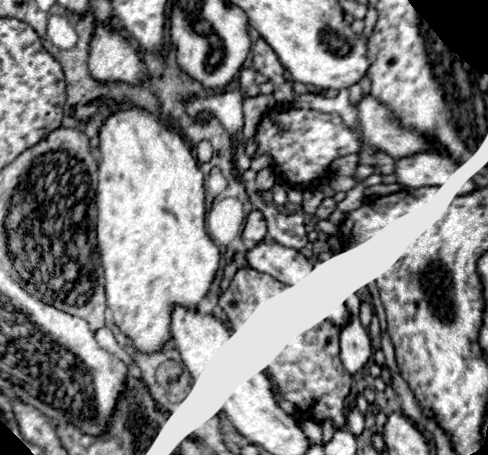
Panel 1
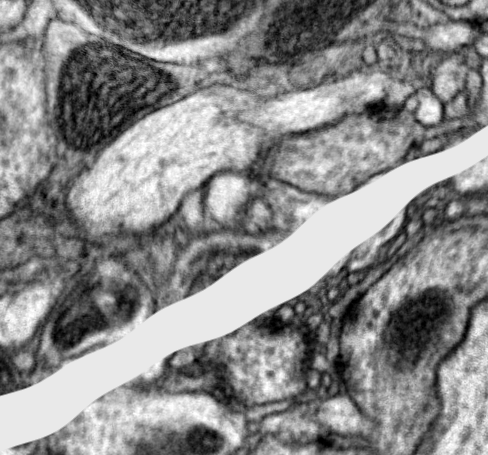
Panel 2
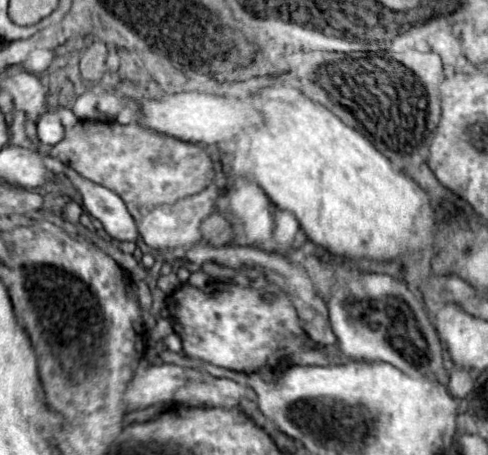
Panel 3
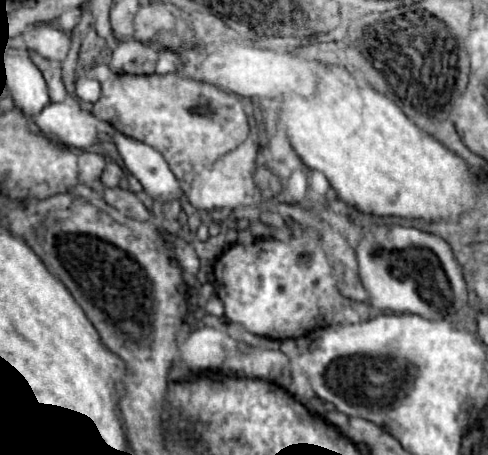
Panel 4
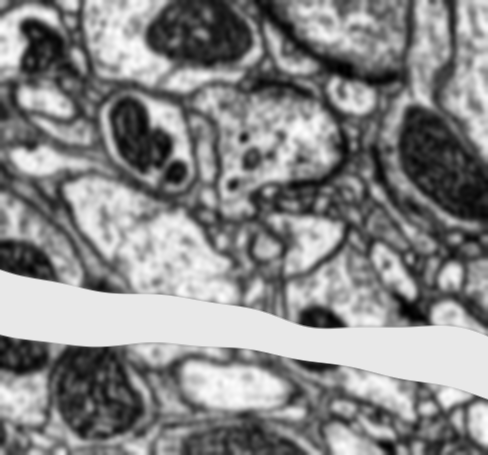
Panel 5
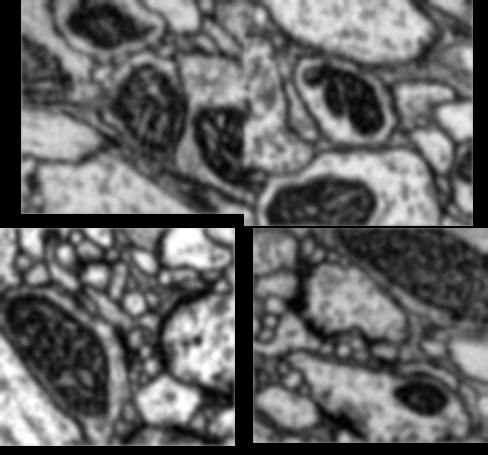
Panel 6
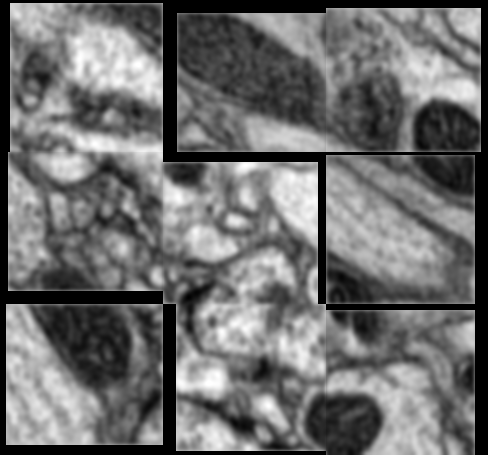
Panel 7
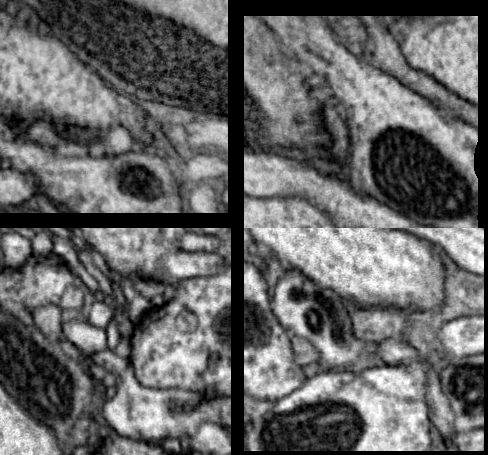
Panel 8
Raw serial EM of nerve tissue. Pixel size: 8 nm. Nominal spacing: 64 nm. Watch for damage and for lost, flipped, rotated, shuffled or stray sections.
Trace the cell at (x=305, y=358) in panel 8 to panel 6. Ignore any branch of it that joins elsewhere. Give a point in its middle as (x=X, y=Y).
(x=299, y=120)

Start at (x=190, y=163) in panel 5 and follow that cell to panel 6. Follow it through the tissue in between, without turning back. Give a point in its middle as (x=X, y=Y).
(x=351, y=107)

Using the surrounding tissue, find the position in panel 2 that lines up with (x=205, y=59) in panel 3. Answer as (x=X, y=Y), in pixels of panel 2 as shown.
(x=276, y=63)

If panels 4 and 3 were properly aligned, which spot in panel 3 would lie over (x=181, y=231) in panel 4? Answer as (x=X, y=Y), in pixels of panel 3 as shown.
(x=136, y=268)

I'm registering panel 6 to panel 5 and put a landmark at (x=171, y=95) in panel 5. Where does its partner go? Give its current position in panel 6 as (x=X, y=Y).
(x=333, y=150)

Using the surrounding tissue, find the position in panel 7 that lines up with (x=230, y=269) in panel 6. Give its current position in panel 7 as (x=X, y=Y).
(x=238, y=261)

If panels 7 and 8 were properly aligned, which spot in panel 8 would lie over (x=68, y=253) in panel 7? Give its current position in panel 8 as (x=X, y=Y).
(x=3, y=293)

